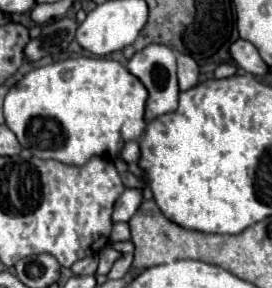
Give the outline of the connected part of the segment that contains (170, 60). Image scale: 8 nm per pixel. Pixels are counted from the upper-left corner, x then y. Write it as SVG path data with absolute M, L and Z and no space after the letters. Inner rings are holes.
M147 45L129 59L127 69L145 85L149 93L145 103L145 121L177 109L179 87L173 49L165 45Z

